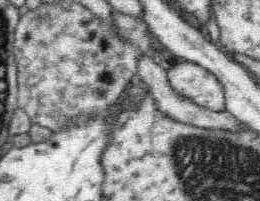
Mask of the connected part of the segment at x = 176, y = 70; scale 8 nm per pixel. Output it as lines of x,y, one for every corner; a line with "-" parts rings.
185,61
166,71
166,78
177,96
205,110
224,111
223,86
206,68

